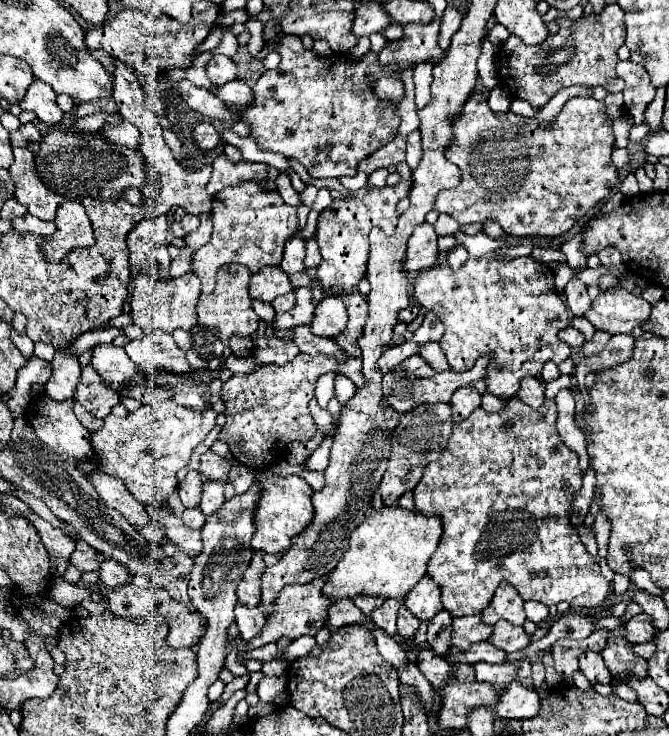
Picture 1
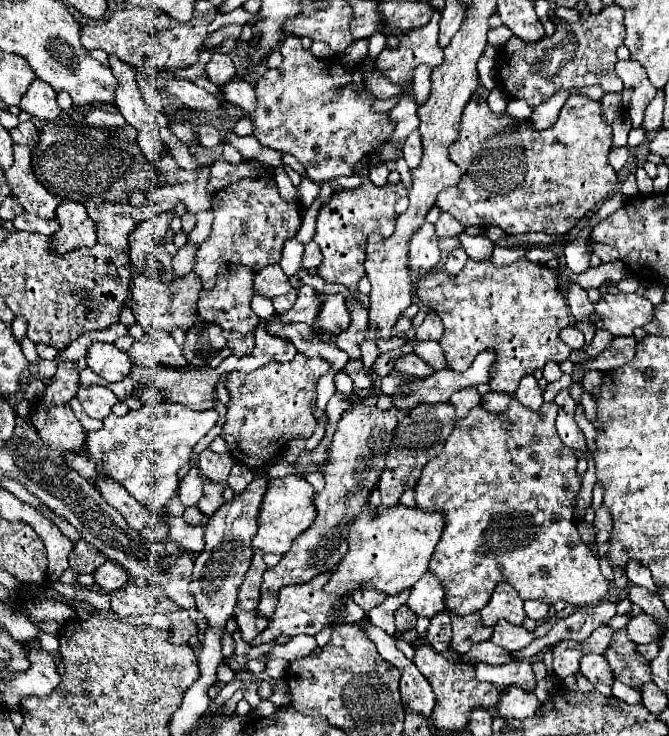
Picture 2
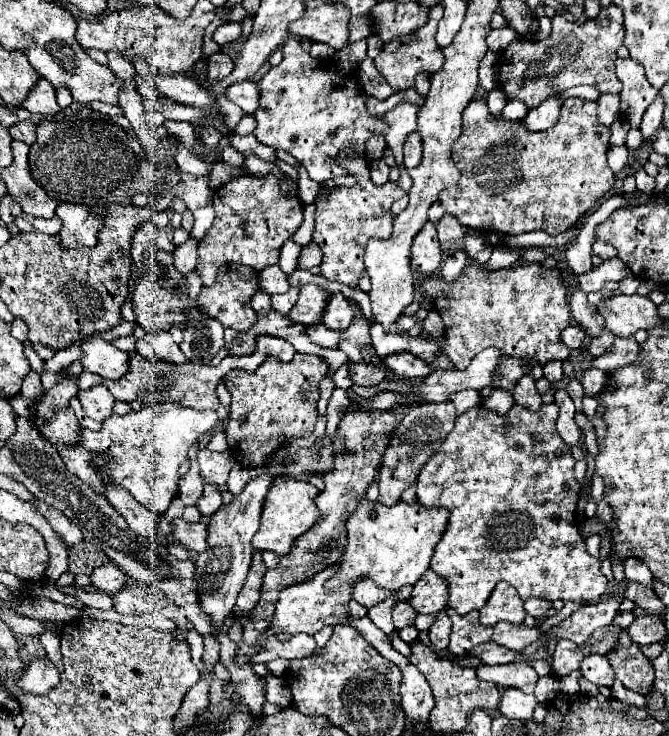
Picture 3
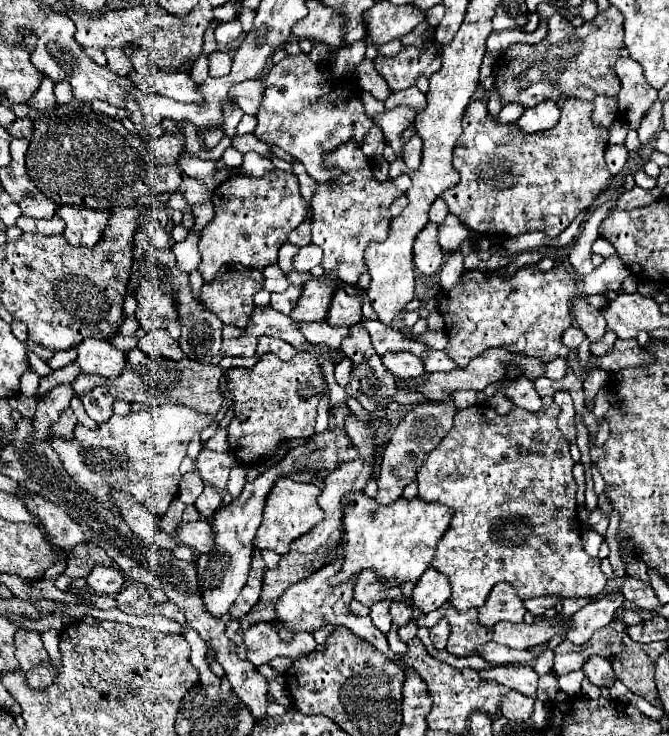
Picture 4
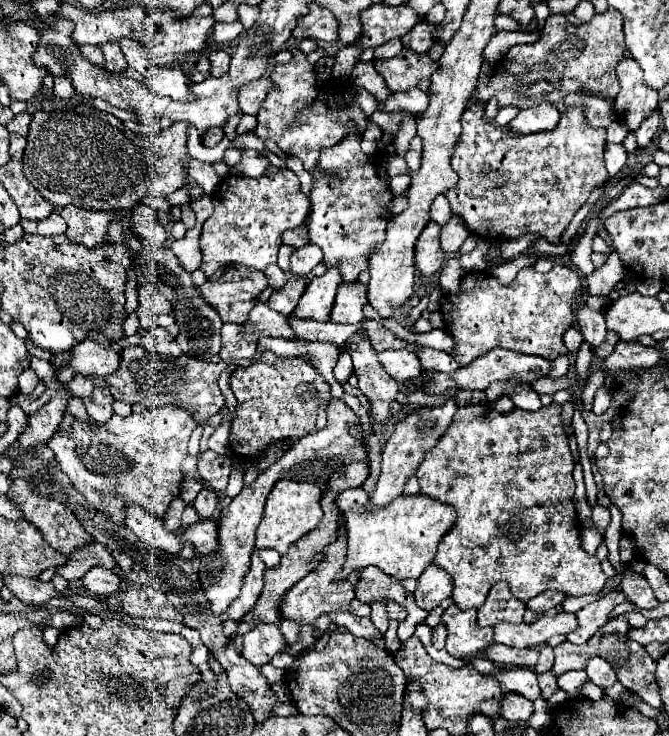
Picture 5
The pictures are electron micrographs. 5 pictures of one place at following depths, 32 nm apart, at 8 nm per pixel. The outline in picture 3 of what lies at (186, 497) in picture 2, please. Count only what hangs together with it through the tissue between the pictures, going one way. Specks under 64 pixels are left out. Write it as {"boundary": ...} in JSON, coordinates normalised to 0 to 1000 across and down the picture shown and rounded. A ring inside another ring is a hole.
{"boundary":[[[290,625],[284,639],[269,649],[269,668],[266,668],[266,674],[281,688],[281,685],[290,685],[302,674],[302,663],[305,663],[305,655],[299,649],[296,630]]]}

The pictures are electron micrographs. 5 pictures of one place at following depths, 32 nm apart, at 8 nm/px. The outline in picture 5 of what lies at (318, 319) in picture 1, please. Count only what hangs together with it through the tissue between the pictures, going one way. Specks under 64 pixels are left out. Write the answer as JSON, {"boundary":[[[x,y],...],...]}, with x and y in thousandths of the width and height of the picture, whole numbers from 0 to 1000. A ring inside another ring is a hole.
{"boundary":[[[538,380],[511,383],[496,418],[496,438],[538,440],[544,435],[541,418],[550,413],[550,391]]]}

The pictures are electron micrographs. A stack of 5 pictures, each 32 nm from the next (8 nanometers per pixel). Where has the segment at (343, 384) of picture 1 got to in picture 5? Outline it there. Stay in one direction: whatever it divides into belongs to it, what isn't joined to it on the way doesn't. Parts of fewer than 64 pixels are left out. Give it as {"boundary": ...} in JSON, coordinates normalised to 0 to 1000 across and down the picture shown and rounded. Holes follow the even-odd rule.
{"boundary":[[[508,473],[508,484],[505,484],[505,495],[502,495],[502,500],[499,500],[499,511],[502,511],[502,516],[508,519],[508,522],[514,522],[517,516],[520,516],[520,511],[526,508],[526,486],[520,484],[520,476],[514,476],[514,473]]]}

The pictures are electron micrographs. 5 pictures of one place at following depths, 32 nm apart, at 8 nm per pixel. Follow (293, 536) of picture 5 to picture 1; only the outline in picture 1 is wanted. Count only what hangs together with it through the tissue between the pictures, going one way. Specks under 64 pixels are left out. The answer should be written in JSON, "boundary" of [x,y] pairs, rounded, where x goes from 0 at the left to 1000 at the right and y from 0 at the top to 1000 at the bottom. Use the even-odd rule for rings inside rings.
{"boundary":[[[401,639],[386,641],[383,652],[392,658],[392,674],[380,698],[383,723],[377,731],[377,745],[407,753],[422,753],[433,745],[433,734],[445,728],[469,704],[469,688],[466,688],[466,663],[457,652],[448,647],[407,647]]]}

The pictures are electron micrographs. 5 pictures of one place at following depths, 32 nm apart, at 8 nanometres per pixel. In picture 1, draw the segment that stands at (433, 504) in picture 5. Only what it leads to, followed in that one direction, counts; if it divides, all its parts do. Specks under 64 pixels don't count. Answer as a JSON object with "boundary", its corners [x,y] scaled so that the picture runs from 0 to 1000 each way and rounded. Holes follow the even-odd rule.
{"boundary":[[[598,688],[568,693],[547,690],[541,709],[523,726],[523,745],[490,783],[484,807],[499,815],[529,813],[532,807],[562,807],[571,813],[601,813],[637,780],[637,766],[661,728],[658,701],[631,701]]]}

